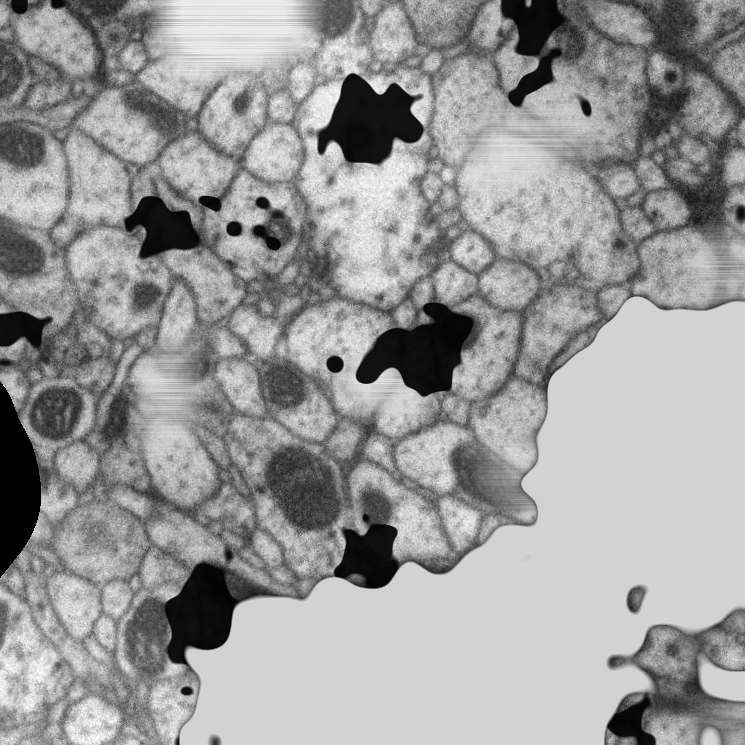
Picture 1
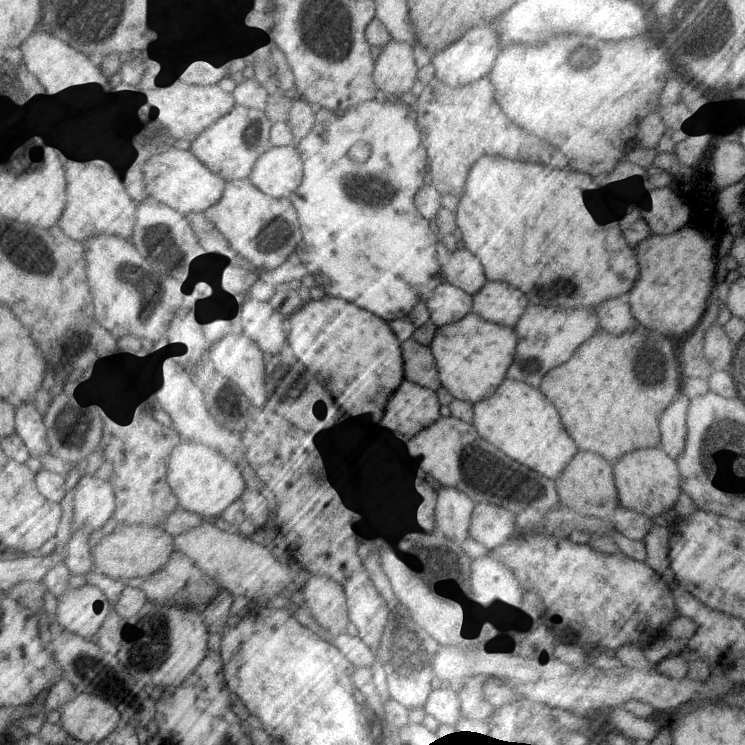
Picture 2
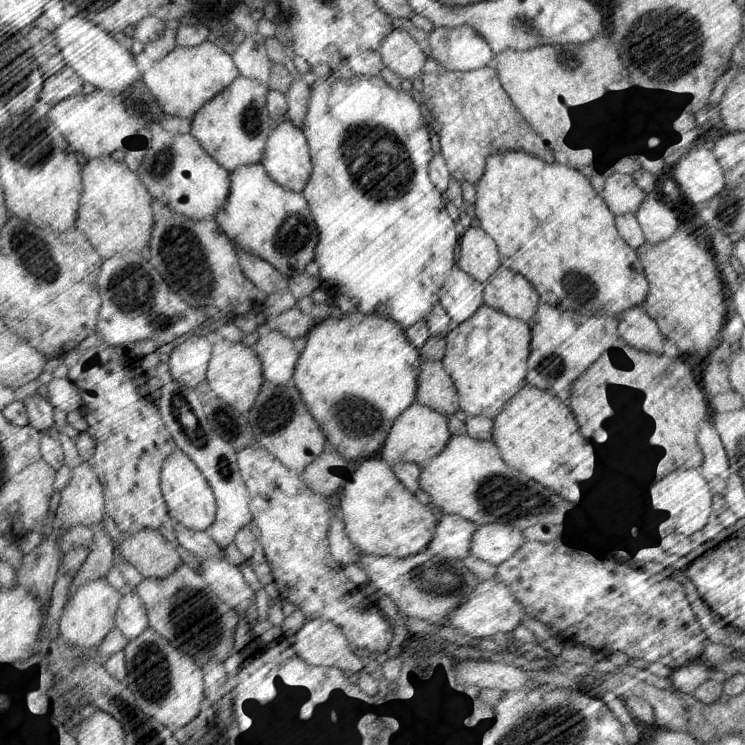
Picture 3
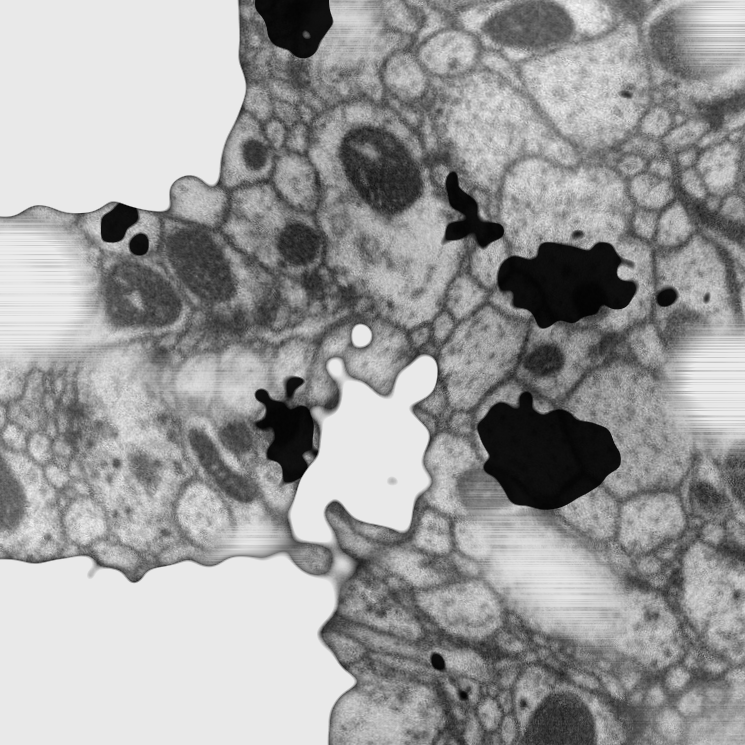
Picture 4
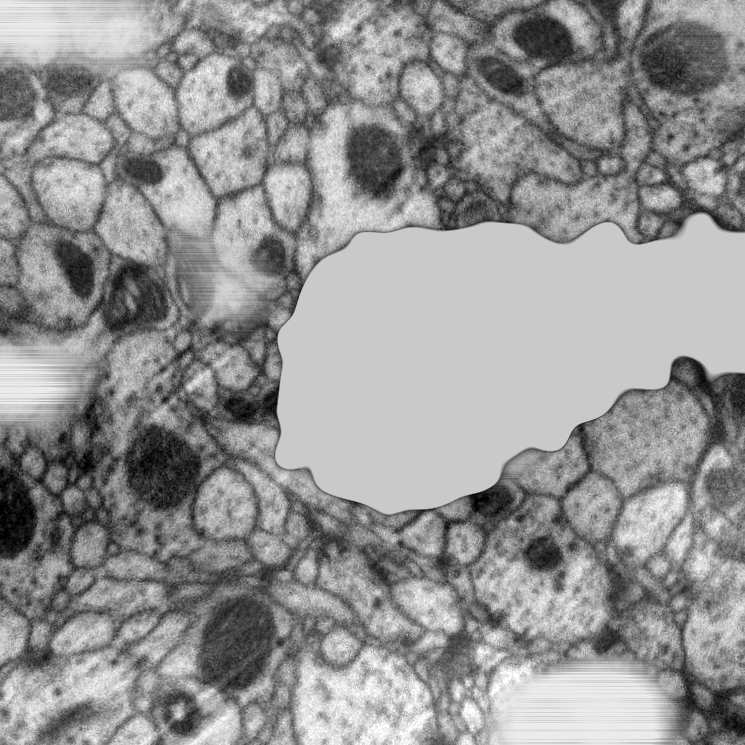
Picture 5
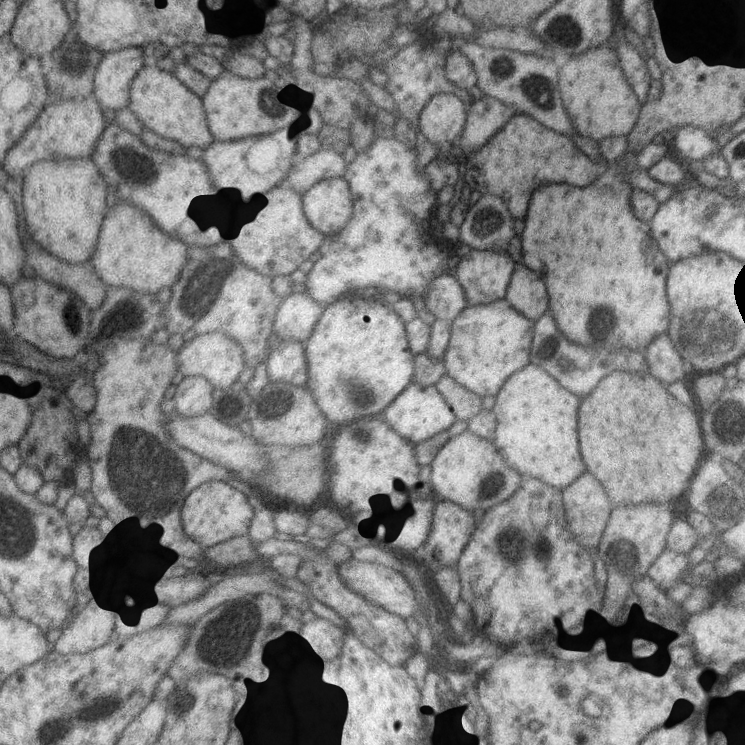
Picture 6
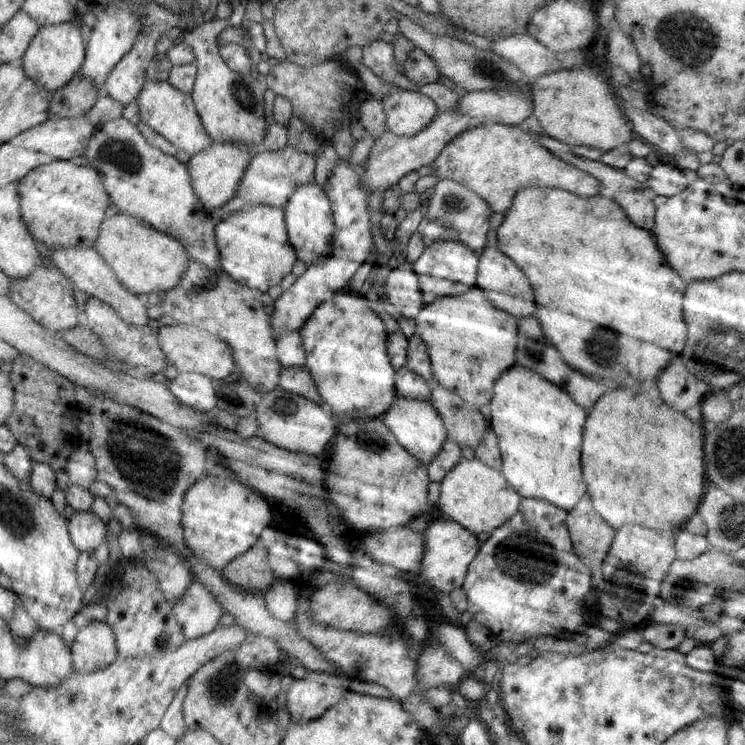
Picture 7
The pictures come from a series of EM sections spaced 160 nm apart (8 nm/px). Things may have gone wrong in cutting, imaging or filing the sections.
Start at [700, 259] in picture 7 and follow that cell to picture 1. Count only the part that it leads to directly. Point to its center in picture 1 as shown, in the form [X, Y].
[666, 209]

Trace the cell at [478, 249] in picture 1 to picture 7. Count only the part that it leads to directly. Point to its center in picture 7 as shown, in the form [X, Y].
[443, 269]

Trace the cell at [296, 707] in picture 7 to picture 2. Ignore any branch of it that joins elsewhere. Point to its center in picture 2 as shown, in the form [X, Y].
[326, 602]

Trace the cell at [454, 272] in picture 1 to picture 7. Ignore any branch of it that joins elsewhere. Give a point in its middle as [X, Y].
[403, 290]

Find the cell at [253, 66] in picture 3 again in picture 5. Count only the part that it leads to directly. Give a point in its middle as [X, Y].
[268, 95]

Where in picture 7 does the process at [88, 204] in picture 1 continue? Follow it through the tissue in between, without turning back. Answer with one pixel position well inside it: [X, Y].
[143, 260]

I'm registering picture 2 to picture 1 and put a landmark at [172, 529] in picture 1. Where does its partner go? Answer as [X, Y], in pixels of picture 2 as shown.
[182, 529]

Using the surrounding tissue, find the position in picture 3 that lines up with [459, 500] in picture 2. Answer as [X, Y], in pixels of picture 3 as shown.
[469, 521]

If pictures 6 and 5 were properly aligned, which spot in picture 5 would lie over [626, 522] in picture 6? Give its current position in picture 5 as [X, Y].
[636, 522]

